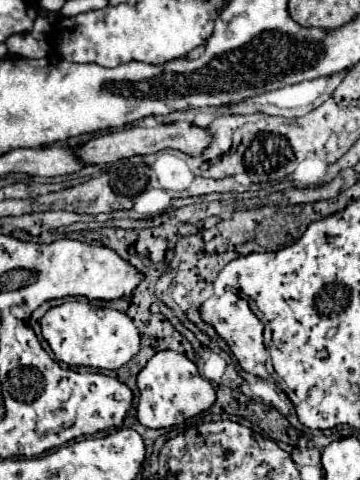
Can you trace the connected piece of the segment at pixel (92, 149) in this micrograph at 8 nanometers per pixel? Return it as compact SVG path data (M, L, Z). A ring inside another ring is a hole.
M156 125L156 127L126 127L122 131L110 131L96 139L90 139L78 149L78 155L84 163L116 163L120 159L128 159L134 155L152 155L164 149L176 149L186 155L198 157L202 155L212 143L212 133L204 127L196 125Z

